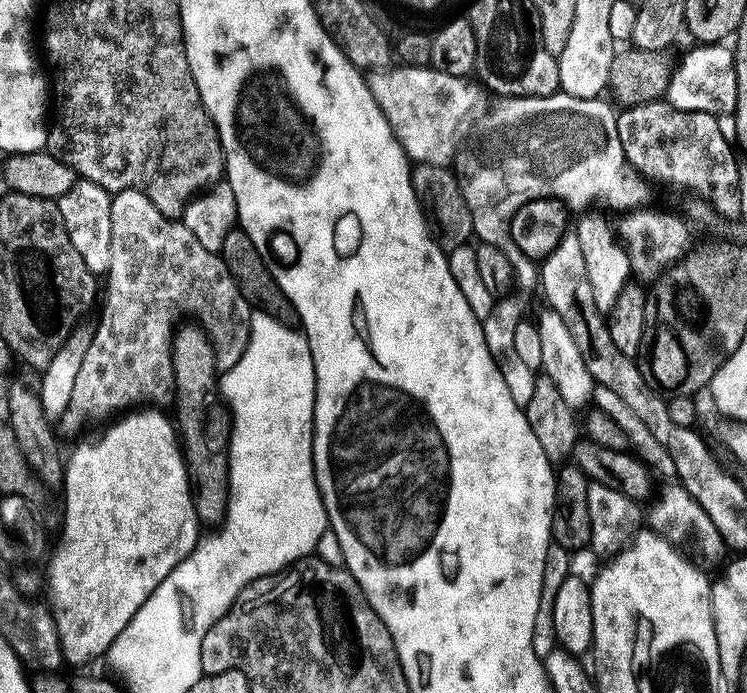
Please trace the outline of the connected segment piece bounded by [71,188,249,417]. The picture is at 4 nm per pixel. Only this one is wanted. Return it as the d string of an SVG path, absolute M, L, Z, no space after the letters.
M133 188L125 192L115 193L112 196L112 205L110 206L110 230L112 231L112 249L110 250L110 262L108 263L106 274L106 279L108 279L108 298L104 302L104 314L100 318L100 325L94 328L92 341L89 342L86 354L82 358L82 366L78 366L78 378L74 382L74 388L71 391L80 392L80 396L84 396L84 392L88 392L88 400L92 400L92 408L100 408L100 412L105 412L109 417L116 414L116 412L122 411L123 408L132 408L135 404L164 406L160 404L166 403L167 400L169 403L173 399L176 378L172 369L172 349L174 347L172 336L174 340L174 329L177 327L176 319L181 319L185 315L180 309L180 294L182 292L192 288L212 308L214 320L216 320L216 337L212 340L218 340L220 350L222 350L222 346L226 346L226 344L222 344L222 320L228 320L228 310L244 310L244 307L249 304L248 299L242 294L242 290L238 290L230 270L225 266L223 255L206 250L206 246L202 246L202 242L198 242L198 238L194 238L194 234L190 234L190 230L186 230L186 226L179 219L162 214L162 210L158 210L158 206L154 206L154 202L146 194L142 194Z

